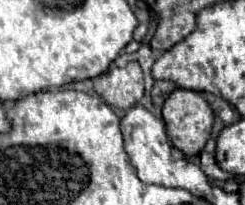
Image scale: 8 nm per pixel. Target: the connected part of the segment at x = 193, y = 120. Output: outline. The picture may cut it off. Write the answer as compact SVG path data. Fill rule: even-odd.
M175 89L163 103L163 121L173 147L185 155L199 155L211 137L213 109L197 93Z

